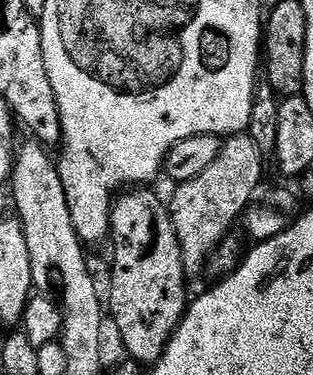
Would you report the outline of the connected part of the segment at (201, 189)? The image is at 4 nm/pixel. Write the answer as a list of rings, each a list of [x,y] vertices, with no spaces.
[[[230,135],[224,138],[218,158],[203,175],[195,175],[195,179],[182,181],[174,188],[177,190],[167,204],[179,239],[186,278],[193,279],[206,272],[209,258],[230,234],[229,228],[236,221],[238,224],[250,208],[252,197],[261,185],[261,161],[263,154],[248,135]]]

